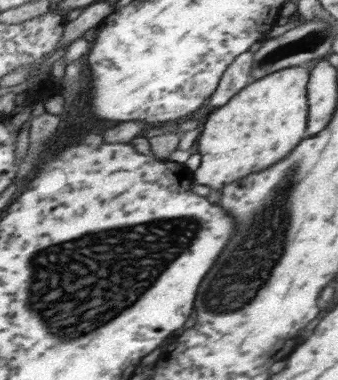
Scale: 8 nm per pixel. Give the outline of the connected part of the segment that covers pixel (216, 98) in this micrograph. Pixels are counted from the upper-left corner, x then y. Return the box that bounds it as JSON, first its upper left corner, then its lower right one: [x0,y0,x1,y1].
[204,52,252,108]

